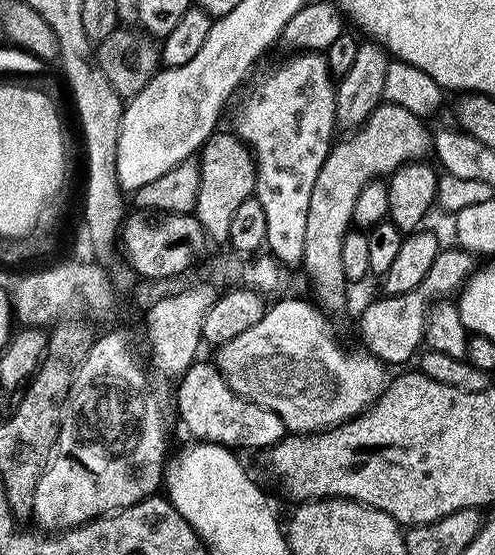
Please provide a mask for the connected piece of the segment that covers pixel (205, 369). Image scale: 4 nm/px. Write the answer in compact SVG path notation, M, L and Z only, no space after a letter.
M194 360L189 370L180 374L178 381L181 382L177 385L177 413L191 436L198 437L201 440L198 442L234 451L242 451L241 449L267 451L287 436L283 419L279 419L275 411L267 411L231 391L216 364L212 360L201 360Z

